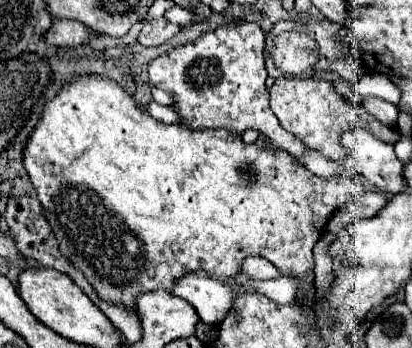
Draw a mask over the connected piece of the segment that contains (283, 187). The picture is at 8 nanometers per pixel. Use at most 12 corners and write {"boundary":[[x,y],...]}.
{"boundary":[[80,75],[24,147],[102,301],[250,255],[312,291],[364,187]]}

